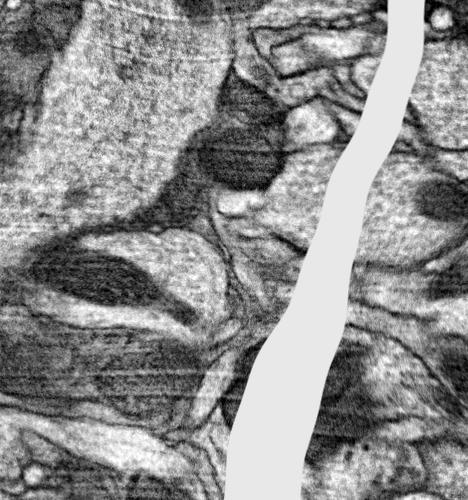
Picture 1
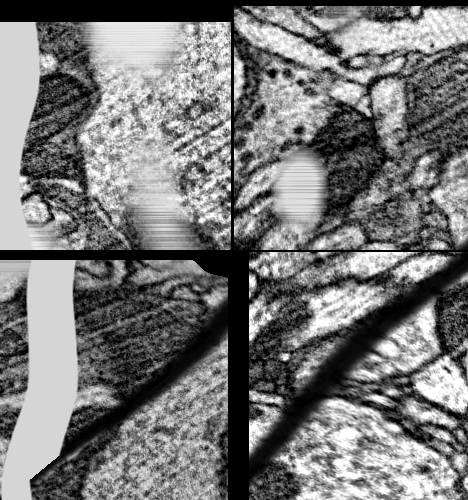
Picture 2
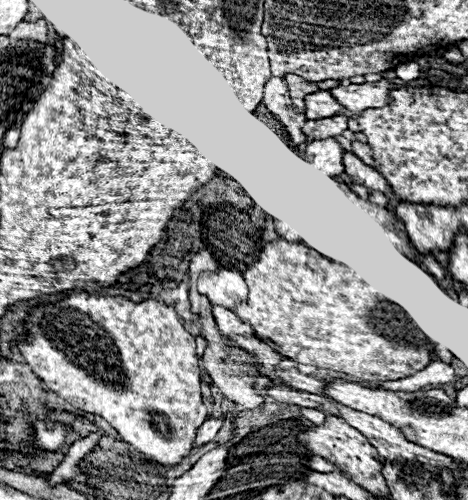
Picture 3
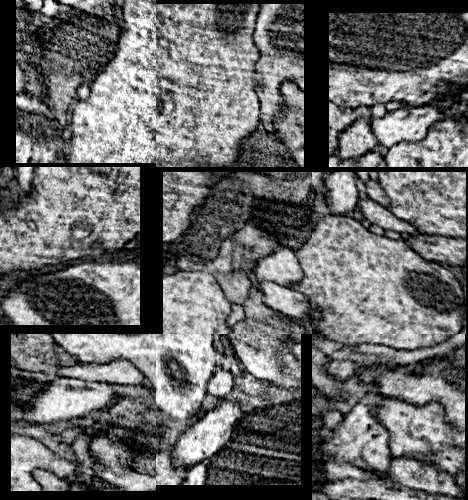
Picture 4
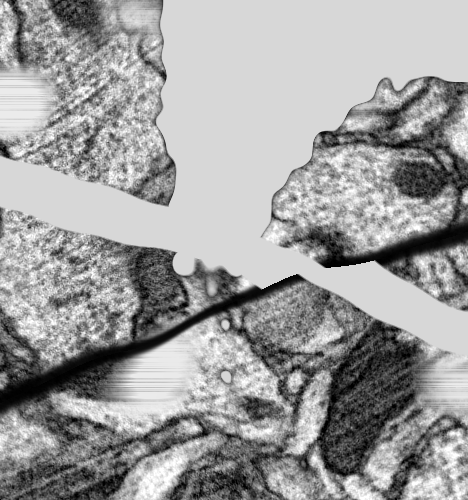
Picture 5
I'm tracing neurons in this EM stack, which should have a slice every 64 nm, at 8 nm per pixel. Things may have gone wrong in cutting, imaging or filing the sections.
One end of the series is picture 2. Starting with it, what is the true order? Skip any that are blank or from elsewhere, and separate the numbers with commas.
2, 1, 3, 4, 5

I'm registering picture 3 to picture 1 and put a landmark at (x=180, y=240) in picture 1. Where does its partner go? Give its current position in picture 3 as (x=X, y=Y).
(x=155, y=317)

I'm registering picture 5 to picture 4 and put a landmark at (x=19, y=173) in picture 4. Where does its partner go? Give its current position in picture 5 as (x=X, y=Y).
(x=4, y=346)

